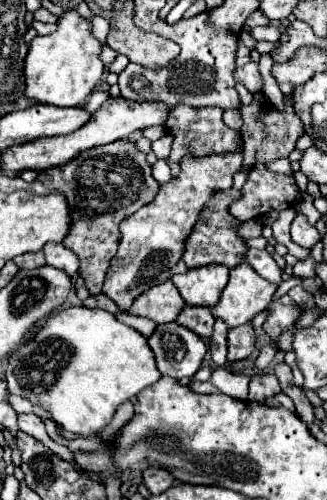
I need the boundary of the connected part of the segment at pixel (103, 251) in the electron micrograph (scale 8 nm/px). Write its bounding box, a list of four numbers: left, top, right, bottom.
[25,140,159,296]

